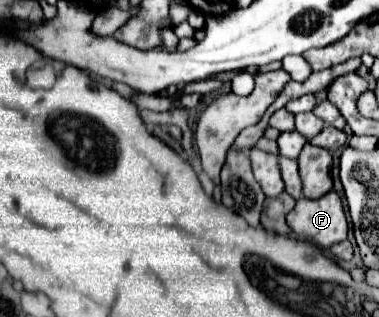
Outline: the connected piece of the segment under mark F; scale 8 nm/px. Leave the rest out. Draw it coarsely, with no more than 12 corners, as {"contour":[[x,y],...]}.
{"contour":[[334,190],[300,198],[286,222],[320,248],[346,240],[342,202]]}

